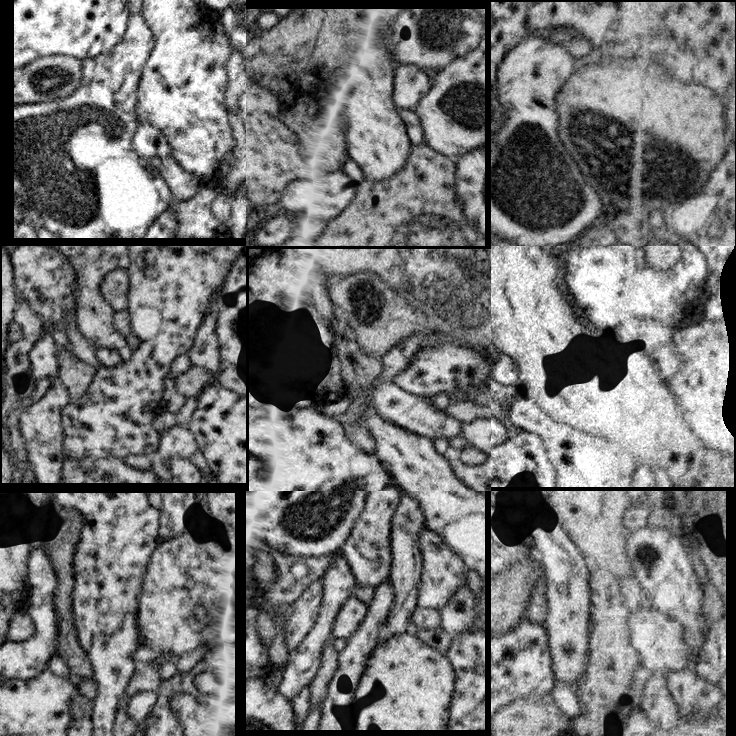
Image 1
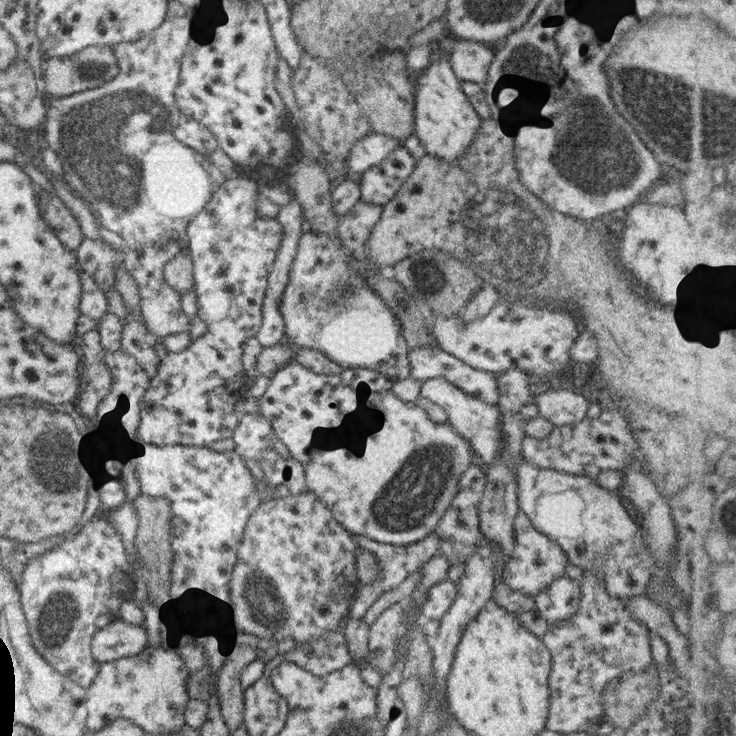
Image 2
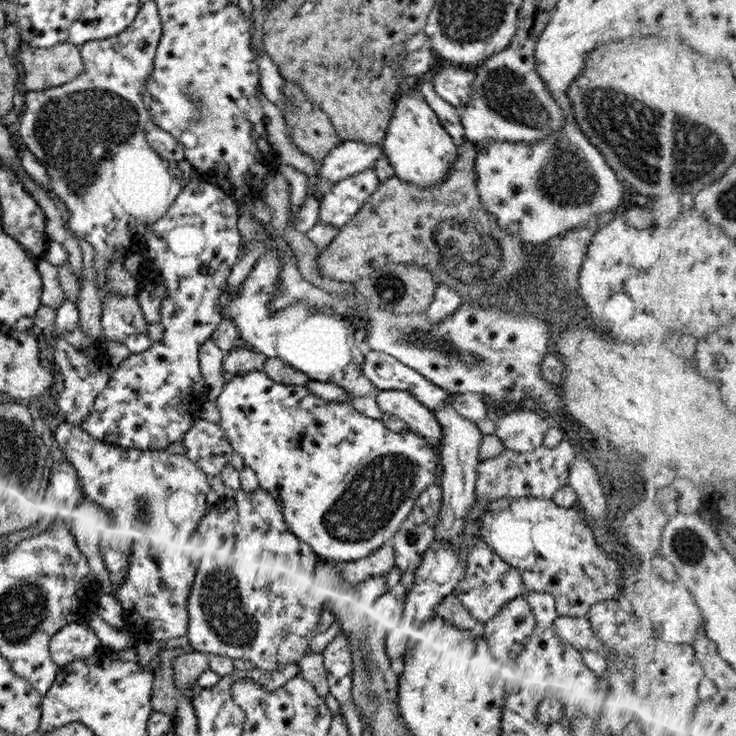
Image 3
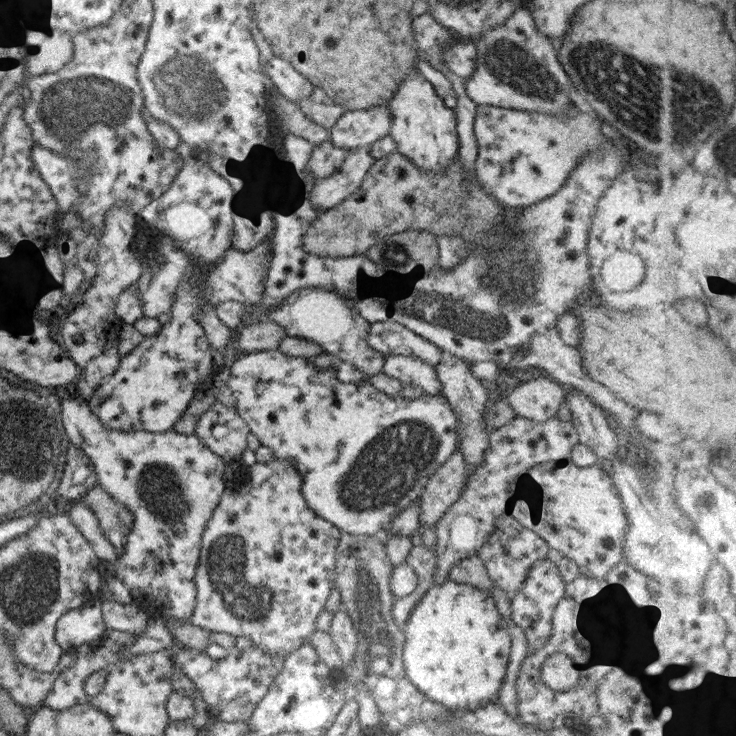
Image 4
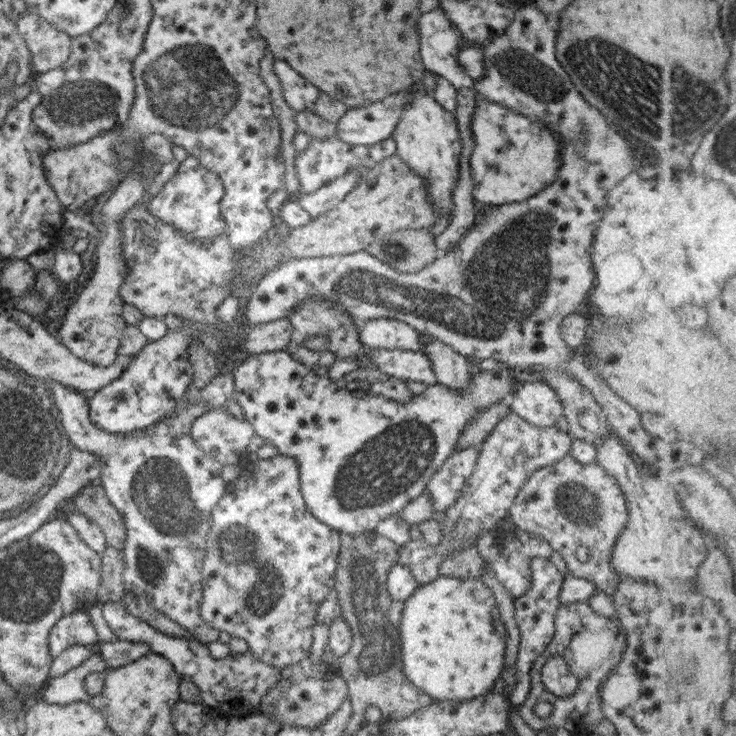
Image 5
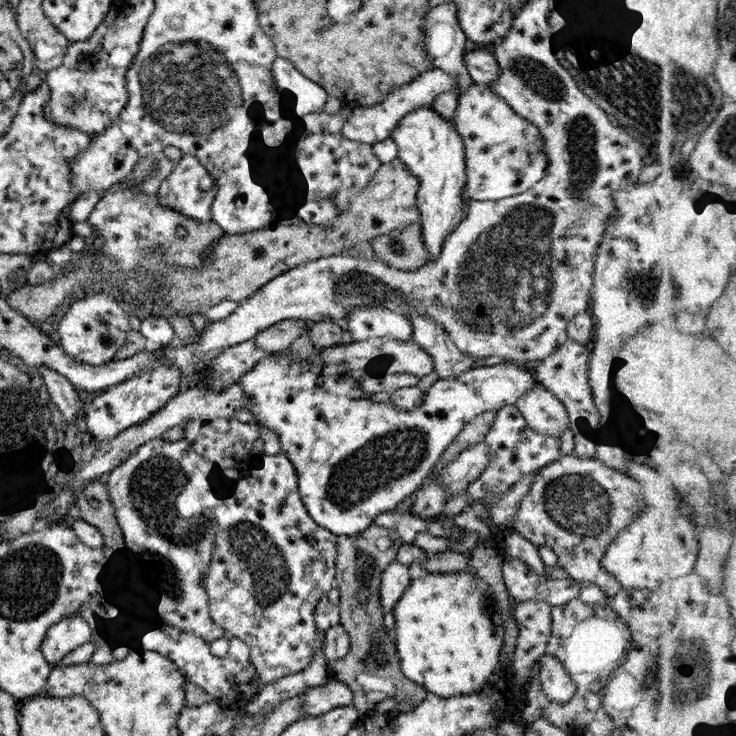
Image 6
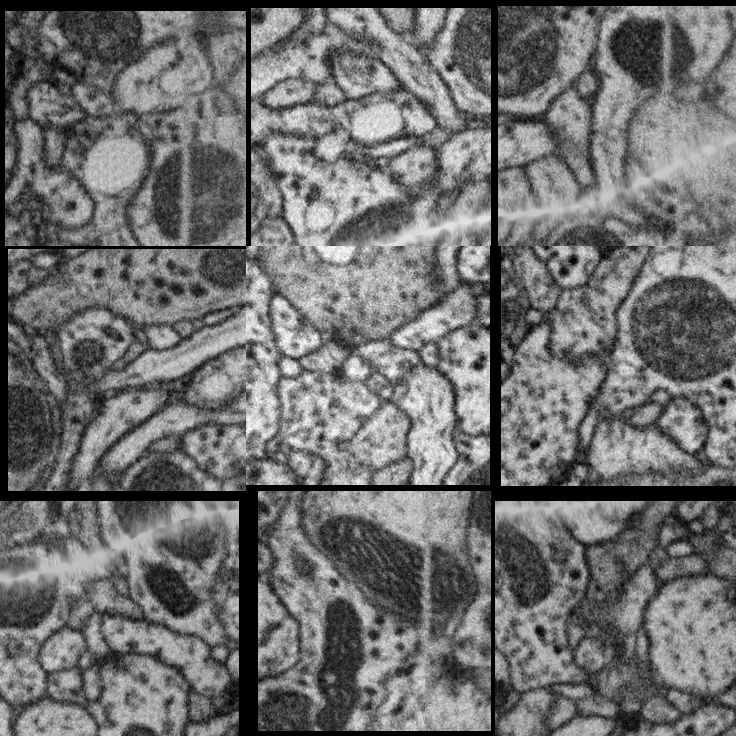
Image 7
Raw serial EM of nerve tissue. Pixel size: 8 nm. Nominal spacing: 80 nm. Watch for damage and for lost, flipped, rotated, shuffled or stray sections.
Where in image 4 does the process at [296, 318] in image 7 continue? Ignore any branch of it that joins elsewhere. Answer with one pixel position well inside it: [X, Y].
[290, 85]

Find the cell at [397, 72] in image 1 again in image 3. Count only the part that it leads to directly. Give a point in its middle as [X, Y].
[454, 84]

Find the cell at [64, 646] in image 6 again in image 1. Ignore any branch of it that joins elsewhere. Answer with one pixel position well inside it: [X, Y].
[25, 660]

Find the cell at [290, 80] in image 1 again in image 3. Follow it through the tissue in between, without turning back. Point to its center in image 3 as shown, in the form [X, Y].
[341, 41]

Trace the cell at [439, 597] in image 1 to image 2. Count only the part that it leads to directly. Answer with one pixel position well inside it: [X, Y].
[536, 562]

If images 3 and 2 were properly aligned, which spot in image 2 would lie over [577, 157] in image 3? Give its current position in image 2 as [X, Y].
[608, 133]

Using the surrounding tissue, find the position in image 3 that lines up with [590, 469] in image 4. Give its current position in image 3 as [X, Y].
[574, 507]

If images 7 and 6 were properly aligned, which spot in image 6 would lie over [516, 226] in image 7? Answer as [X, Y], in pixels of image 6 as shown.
[504, 472]

